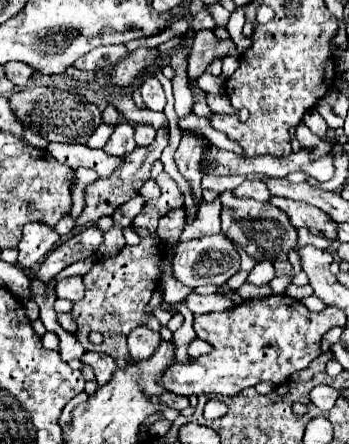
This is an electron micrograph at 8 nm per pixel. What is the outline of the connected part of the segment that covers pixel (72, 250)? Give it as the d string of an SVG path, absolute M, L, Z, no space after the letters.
M90 225L84 227L78 235L72 235L68 241L64 241L62 245L58 245L40 265L40 269L36 271L36 277L40 281L50 281L58 271L62 271L64 267L80 261L80 259L88 259L92 257L98 247L104 241L104 233L98 225Z

